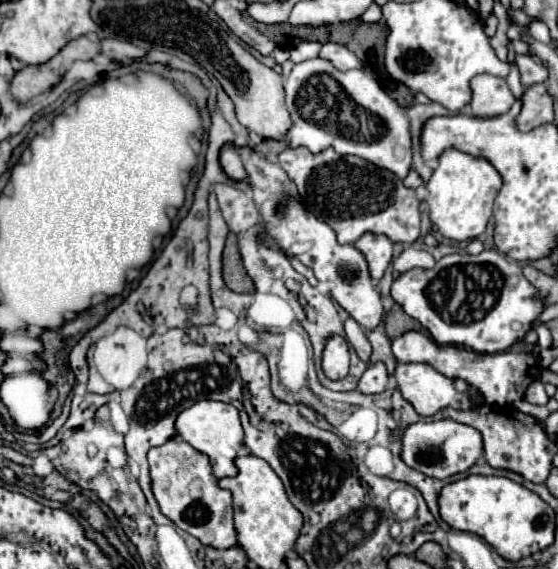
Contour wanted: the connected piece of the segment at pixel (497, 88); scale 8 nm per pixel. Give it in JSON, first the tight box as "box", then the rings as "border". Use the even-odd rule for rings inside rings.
{"box":[471,74,515,116],"border":[[[479,74],[471,80],[471,108],[473,116],[499,116],[513,106],[515,96],[511,94],[503,78],[491,74]]]}

